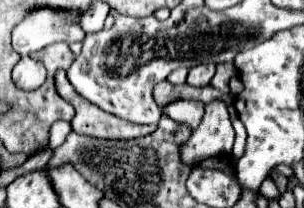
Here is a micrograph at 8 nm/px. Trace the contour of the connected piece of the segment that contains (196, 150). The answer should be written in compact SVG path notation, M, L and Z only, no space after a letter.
M219 100L207 104L205 116L199 128L191 134L191 138L181 144L181 160L187 166L195 166L211 156L231 154L235 140L235 130L231 126L227 106Z

